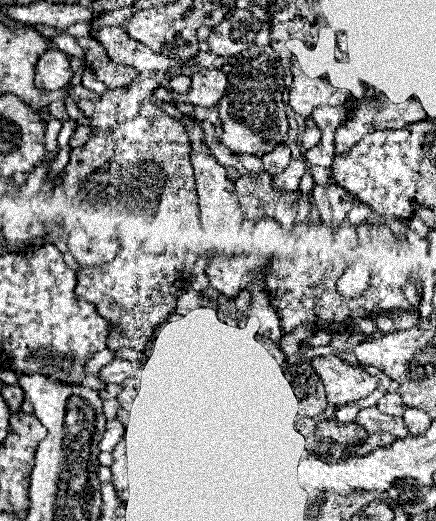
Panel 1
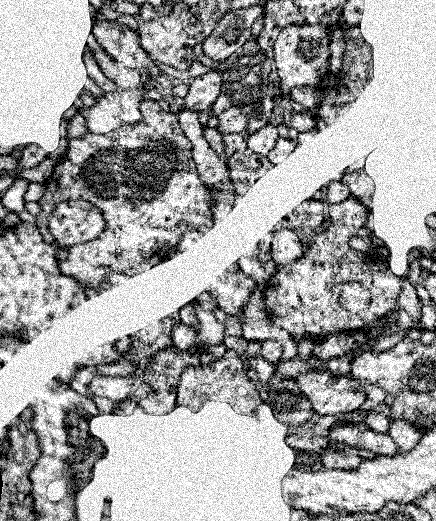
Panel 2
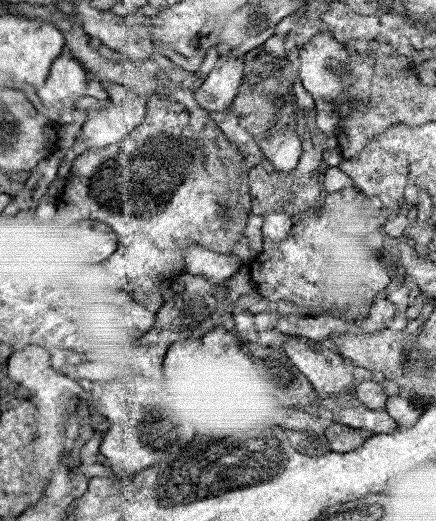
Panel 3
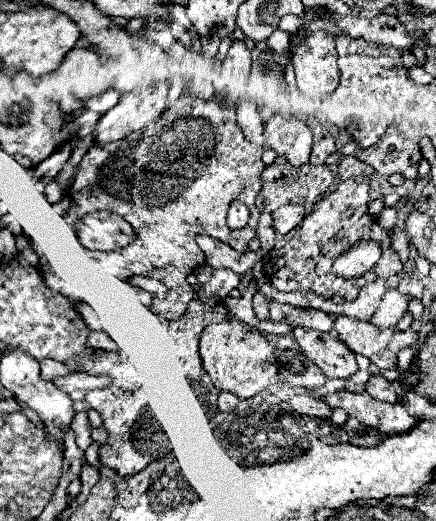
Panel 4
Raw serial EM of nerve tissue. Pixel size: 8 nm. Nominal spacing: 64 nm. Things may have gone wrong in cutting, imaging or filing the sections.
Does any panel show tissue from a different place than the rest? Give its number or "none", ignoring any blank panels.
none

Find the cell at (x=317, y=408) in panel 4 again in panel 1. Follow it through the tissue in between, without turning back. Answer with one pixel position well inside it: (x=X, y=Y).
(x=346, y=434)

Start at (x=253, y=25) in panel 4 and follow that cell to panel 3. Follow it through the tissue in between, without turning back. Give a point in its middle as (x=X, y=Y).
(x=246, y=30)

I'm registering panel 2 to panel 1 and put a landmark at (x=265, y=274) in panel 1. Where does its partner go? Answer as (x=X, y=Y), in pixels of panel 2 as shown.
(x=268, y=300)

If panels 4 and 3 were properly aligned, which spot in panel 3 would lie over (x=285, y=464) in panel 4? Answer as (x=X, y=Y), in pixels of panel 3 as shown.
(x=265, y=484)

